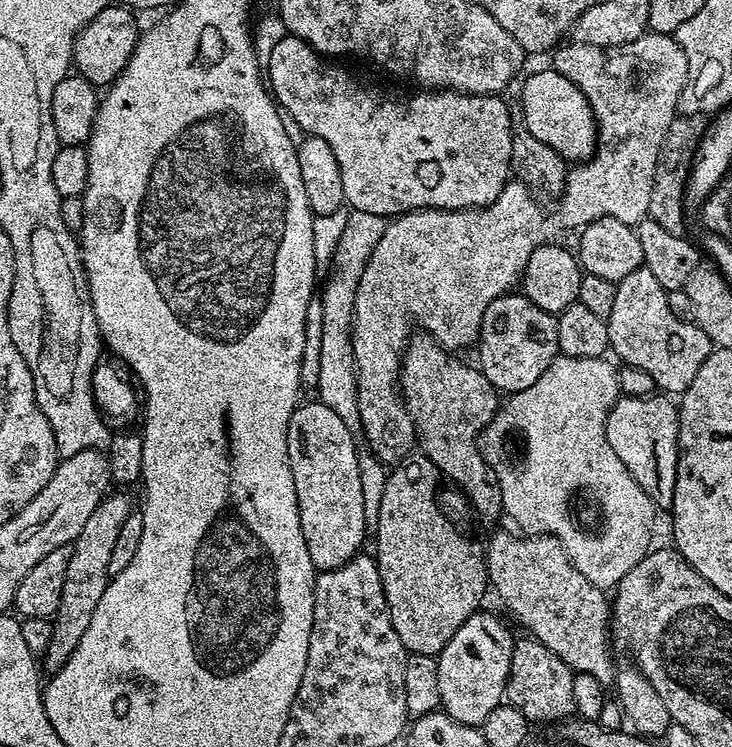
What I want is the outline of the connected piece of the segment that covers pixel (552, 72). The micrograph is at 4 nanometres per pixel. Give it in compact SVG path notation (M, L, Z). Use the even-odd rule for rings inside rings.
M545 66L528 81L521 90L522 110L526 127L539 141L546 143L568 162L587 162L596 150L596 116L590 102L570 78L558 74L555 68Z

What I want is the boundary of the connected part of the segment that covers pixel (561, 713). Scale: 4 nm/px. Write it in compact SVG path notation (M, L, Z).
M531 638L517 639L512 646L510 670L508 671L507 703L514 705L530 722L536 720L552 720L559 722L569 716L577 715L576 680L572 668L554 654L554 650L546 650L542 642Z

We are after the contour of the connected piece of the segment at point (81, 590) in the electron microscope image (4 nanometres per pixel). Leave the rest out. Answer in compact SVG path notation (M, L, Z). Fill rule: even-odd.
M116 491L120 492L105 495L94 514L90 514L86 526L82 526L82 534L78 534L78 538L71 543L70 566L66 566L66 582L62 582L62 602L52 620L48 648L42 654L43 667L49 673L57 672L68 661L70 654L74 654L78 642L82 642L82 634L90 630L90 618L94 618L94 609L108 585L110 553L114 550L118 534L122 534L122 522L126 522L134 510L131 498L124 493L127 491Z

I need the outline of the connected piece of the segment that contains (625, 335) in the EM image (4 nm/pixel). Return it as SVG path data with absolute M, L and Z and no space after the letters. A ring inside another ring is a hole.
M645 267L634 270L634 274L626 274L626 278L618 281L614 310L610 310L606 319L611 355L621 365L646 370L646 374L654 378L657 389L668 394L686 391L690 382L694 382L702 362L706 362L714 350L711 338L695 322L678 317L674 310L670 310L668 291Z

